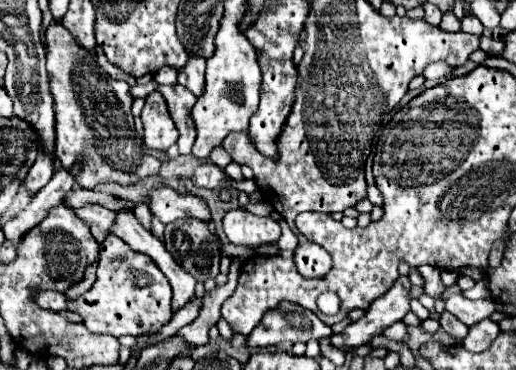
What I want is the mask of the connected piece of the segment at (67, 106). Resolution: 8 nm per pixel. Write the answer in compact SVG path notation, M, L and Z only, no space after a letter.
M52 20L44 34L46 70L56 114L56 154L60 166L70 168L76 158L82 156L84 168L78 176L78 184L82 188L94 188L106 180L132 184L144 176L158 174L160 162L146 154L142 140L134 130L134 118L130 114L134 100L130 98L130 86L126 82L110 80L108 74L98 68L96 56L76 42L76 38L64 28L62 20Z

